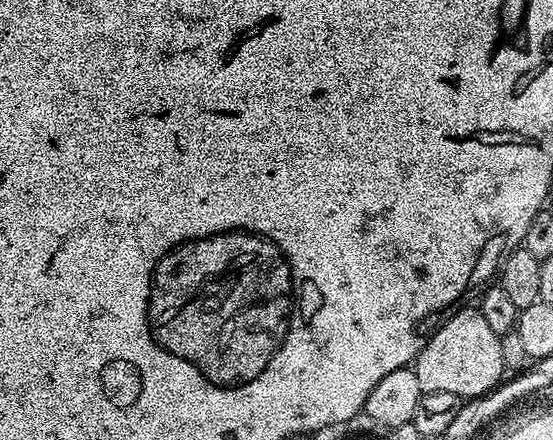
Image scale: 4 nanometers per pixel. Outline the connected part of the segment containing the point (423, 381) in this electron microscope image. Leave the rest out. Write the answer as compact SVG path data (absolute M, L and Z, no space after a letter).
M479 309L459 310L449 313L432 331L416 358L414 369L418 376L418 388L426 394L454 392L454 396L461 400L483 398L501 385L506 374L501 335L490 329L490 324L486 324L486 316L482 316Z

